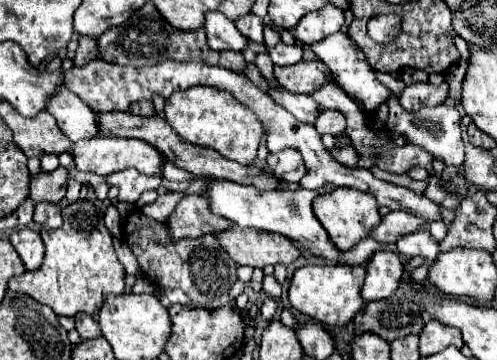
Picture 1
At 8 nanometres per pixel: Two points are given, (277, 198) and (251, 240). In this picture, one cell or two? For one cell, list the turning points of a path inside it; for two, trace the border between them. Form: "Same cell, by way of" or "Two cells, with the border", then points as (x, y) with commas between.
Two cells, with the border (233, 226), (281, 233), (297, 244), (302, 250)

